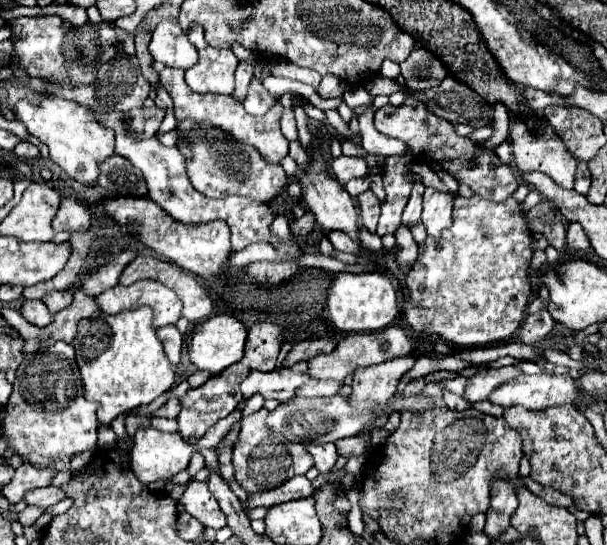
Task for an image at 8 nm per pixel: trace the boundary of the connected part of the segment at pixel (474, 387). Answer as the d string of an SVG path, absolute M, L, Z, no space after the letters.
M503 366L503 368L491 368L491 370L483 370L475 376L469 378L467 386L465 386L465 394L463 398L469 402L469 404L475 404L475 402L483 402L497 386L501 386L503 382L507 380L513 380L517 376L517 368L515 366Z

